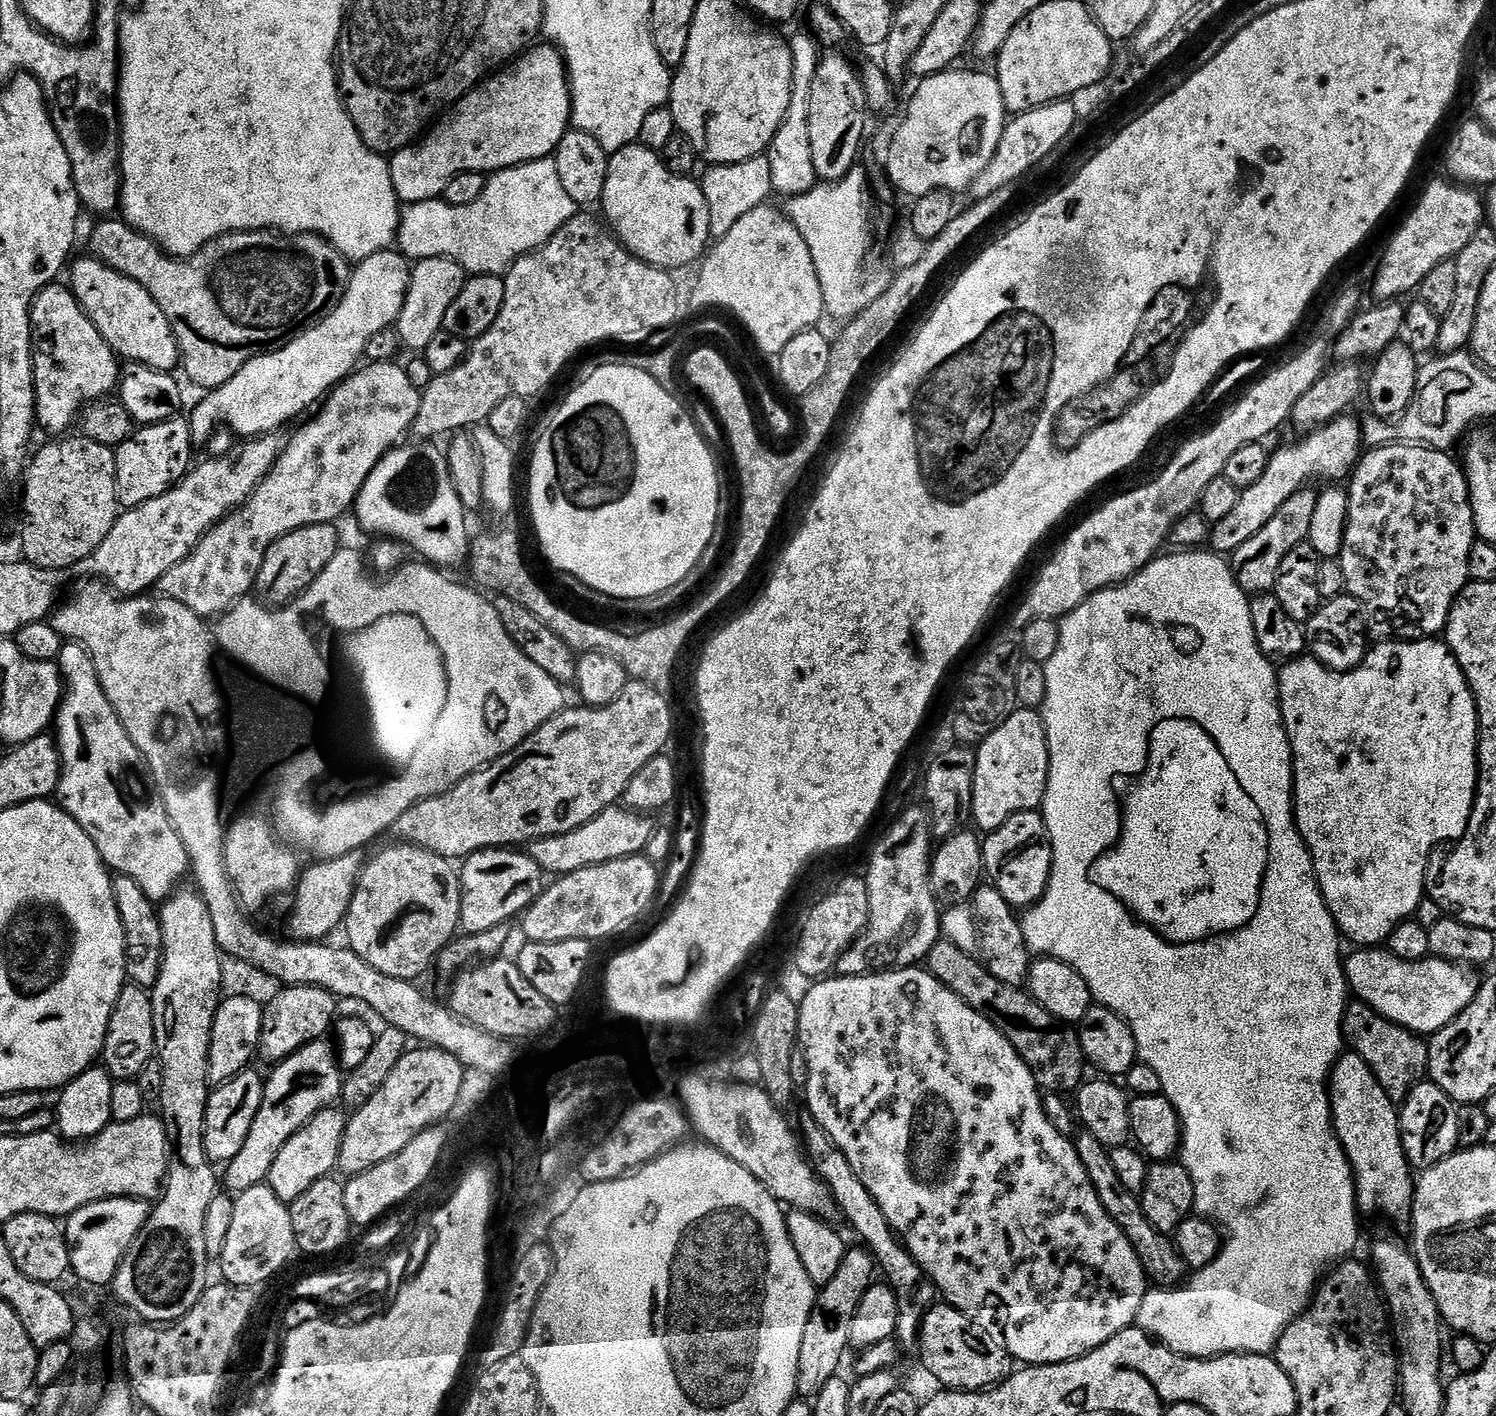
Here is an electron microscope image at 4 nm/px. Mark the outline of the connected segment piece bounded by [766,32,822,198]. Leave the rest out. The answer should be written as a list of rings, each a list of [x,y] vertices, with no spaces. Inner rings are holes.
[[[802,32],[789,39],[791,46],[792,65],[792,90],[791,102],[787,110],[787,117],[783,120],[778,134],[771,140],[767,150],[767,157],[772,172],[772,188],[784,198],[804,195],[818,184],[817,171],[814,170],[814,158],[811,157],[810,139],[810,89],[813,86],[814,76],[820,65],[822,55],[819,41],[811,33]]]

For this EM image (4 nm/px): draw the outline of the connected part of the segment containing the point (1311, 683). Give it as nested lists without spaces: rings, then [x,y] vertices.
[[[1401,639],[1399,643],[1380,644],[1377,648],[1369,647],[1364,663],[1348,672],[1332,672],[1308,654],[1287,661],[1278,672],[1280,713],[1292,747],[1296,828],[1306,842],[1308,851],[1312,853],[1312,865],[1316,871],[1316,881],[1320,883],[1320,893],[1328,903],[1328,909],[1337,928],[1347,939],[1349,936],[1356,946],[1383,945],[1403,920],[1417,915],[1416,907],[1419,906],[1420,899],[1423,901],[1426,896],[1428,859],[1431,858],[1432,851],[1439,844],[1447,845],[1464,837],[1476,801],[1480,724],[1476,720],[1476,700],[1468,688],[1464,671],[1452,657],[1452,651],[1447,644],[1439,639]]]

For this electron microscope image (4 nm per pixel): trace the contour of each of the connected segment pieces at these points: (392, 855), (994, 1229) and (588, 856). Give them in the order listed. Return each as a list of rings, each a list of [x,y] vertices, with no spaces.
[[[392,842],[376,857],[369,859],[360,871],[354,896],[342,925],[348,935],[347,947],[369,963],[374,970],[390,974],[390,978],[415,981],[448,944],[451,944],[460,928],[460,873],[453,861],[443,860],[425,848],[413,844]]]
[[[920,966],[903,968],[897,972],[873,972],[871,976],[833,975],[831,978],[817,979],[811,986],[813,988],[804,997],[801,995],[798,1000],[800,1006],[800,1017],[798,1018],[799,1047],[805,1052],[806,1066],[808,1067],[808,1081],[802,1087],[802,1096],[808,1099],[807,1115],[812,1116],[818,1122],[818,1126],[822,1126],[822,1130],[826,1130],[828,1137],[836,1143],[838,1150],[842,1150],[842,1154],[846,1154],[846,1162],[850,1162],[850,1166],[854,1166],[854,1174],[858,1174],[858,1178],[862,1178],[862,1186],[866,1186],[866,1190],[870,1190],[870,1194],[874,1194],[874,1202],[878,1202],[878,1206],[882,1206],[882,1214],[886,1214],[886,1222],[890,1222],[890,1226],[900,1237],[904,1247],[908,1249],[908,1253],[924,1267],[925,1272],[935,1284],[937,1293],[943,1299],[945,1296],[951,1307],[958,1309],[959,1312],[966,1314],[974,1321],[981,1319],[980,1311],[983,1308],[996,1308],[997,1318],[1004,1323],[1002,1343],[1011,1354],[1013,1361],[1024,1366],[1061,1364],[1067,1360],[1077,1360],[1087,1352],[1092,1352],[1098,1346],[1110,1342],[1110,1338],[1114,1338],[1122,1330],[1133,1327],[1136,1324],[1138,1310],[1142,1306],[1142,1298],[1150,1288],[1149,1281],[1144,1275],[1144,1267],[1140,1264],[1134,1246],[1130,1246],[1130,1238],[1126,1238],[1126,1234],[1122,1234],[1118,1222],[1114,1222],[1114,1218],[1110,1218],[1110,1214],[1106,1214],[1106,1206],[1102,1206],[1102,1202],[1098,1202],[1098,1194],[1090,1182],[1090,1174],[1086,1174],[1086,1166],[1082,1166],[1082,1158],[1078,1158],[1075,1143],[1069,1137],[1058,1134],[1058,1130],[1054,1130],[1050,1118],[1044,1112],[1040,1085],[1036,1083],[1034,1074],[1028,1069],[1028,1064],[1014,1050],[1014,1046],[1010,1046],[1010,1042],[1006,1042],[1004,1035],[990,1021],[982,1018],[982,1014],[978,1014],[969,1004],[962,1002],[962,998],[958,998],[958,994],[951,992],[945,984],[938,982],[936,976]]]
[[[613,806],[602,810],[602,814],[590,818],[590,822],[566,834],[554,834],[531,841],[526,851],[530,858],[534,858],[534,862],[538,862],[538,866],[545,874],[561,876],[574,870],[614,862],[618,858],[641,855],[657,829],[657,825],[652,824],[652,819],[651,815],[633,811],[627,806]]]

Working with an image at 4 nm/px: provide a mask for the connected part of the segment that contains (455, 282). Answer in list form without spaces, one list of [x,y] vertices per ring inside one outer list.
[[[446,258],[417,260],[411,265],[410,271],[412,277],[408,283],[404,305],[394,327],[400,336],[401,345],[405,349],[409,348],[412,354],[420,354],[430,345],[436,334],[444,331],[446,310],[450,310],[454,298],[462,294],[466,273],[458,262]]]

